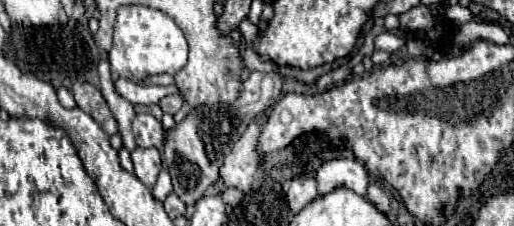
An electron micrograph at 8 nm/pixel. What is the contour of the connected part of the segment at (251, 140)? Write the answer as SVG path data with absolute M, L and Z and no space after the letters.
M263 117L251 119L241 139L233 145L231 153L225 157L219 169L219 179L223 181L225 187L235 187L241 191L247 191L253 187L259 175L257 141L259 141L263 123L265 123Z

